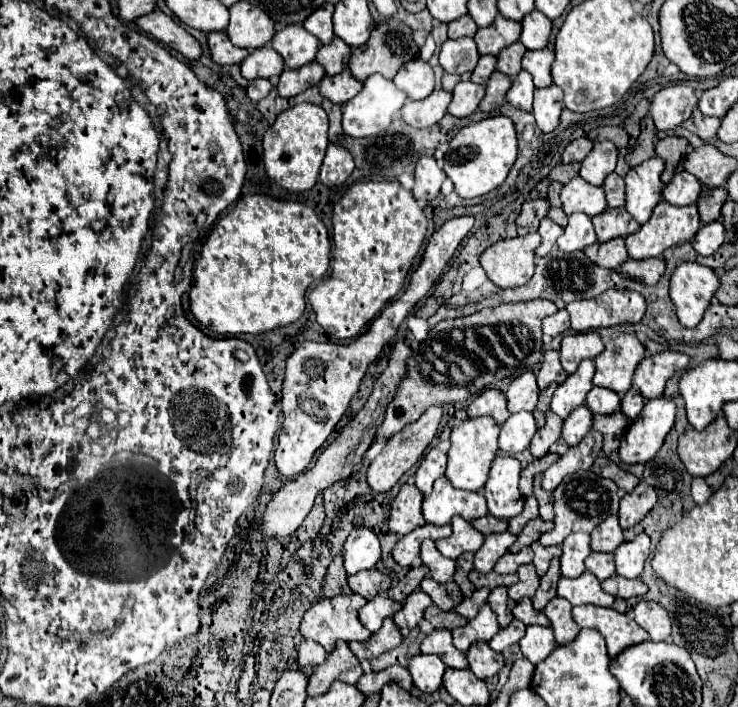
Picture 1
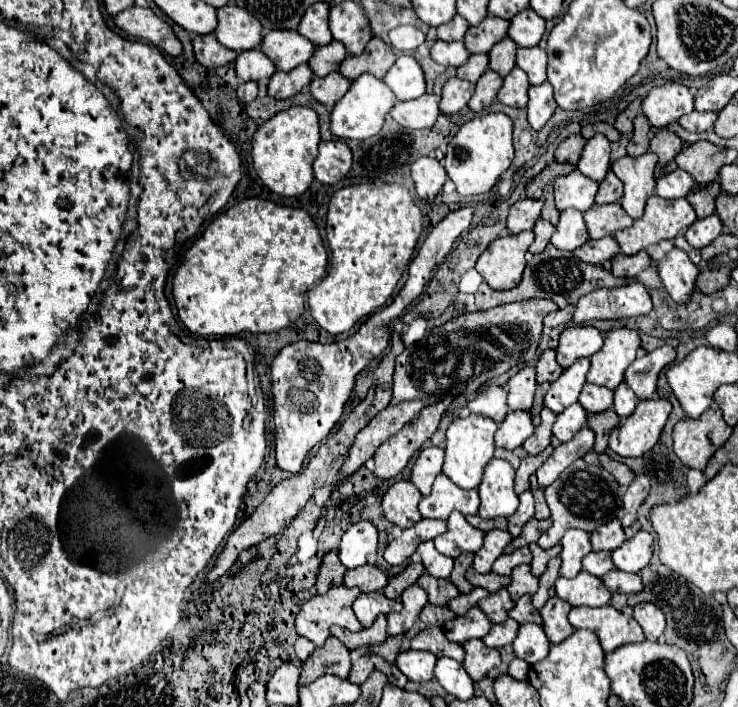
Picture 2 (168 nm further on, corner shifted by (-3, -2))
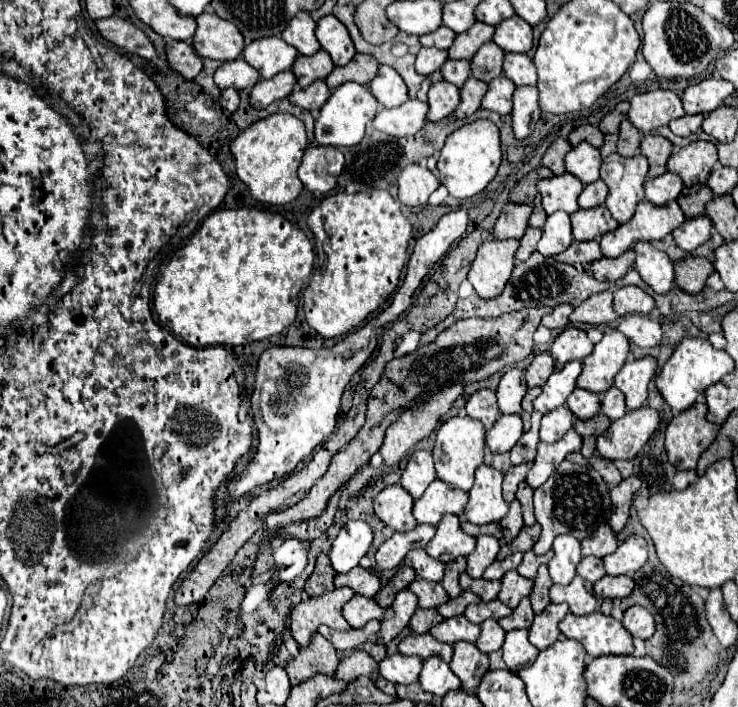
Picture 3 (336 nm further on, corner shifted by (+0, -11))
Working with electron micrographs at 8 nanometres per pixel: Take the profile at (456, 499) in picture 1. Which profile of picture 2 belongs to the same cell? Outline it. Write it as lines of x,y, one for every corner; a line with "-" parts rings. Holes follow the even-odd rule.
439,473
431,495
423,497
419,503
419,511
427,519
447,519
451,511
459,511
463,515
477,515
479,513
479,493
477,489
461,489
457,487
447,475

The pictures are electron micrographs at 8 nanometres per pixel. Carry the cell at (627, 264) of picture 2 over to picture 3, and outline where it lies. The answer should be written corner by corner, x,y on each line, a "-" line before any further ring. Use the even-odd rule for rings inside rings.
626,250
618,258
600,258
600,260
590,262
590,270
596,280
614,282
614,280
622,278
634,266
634,258
636,258
634,250

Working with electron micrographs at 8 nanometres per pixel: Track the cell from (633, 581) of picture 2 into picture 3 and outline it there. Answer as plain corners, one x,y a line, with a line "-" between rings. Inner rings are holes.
604,576
594,584
594,594
600,598
624,598
634,590
630,576

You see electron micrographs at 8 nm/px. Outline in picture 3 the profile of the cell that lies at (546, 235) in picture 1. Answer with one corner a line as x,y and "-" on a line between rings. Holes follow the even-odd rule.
526,228
524,236
520,238
520,248
516,252
516,260
526,260
536,250
536,244
538,244
540,236
542,236
540,228

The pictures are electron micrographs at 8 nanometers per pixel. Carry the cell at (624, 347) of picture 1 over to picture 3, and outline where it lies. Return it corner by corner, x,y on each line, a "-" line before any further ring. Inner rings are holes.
608,330
594,346
594,352
582,360
582,372
576,380
578,388
604,394
612,386
614,374
628,356
628,338
618,330

